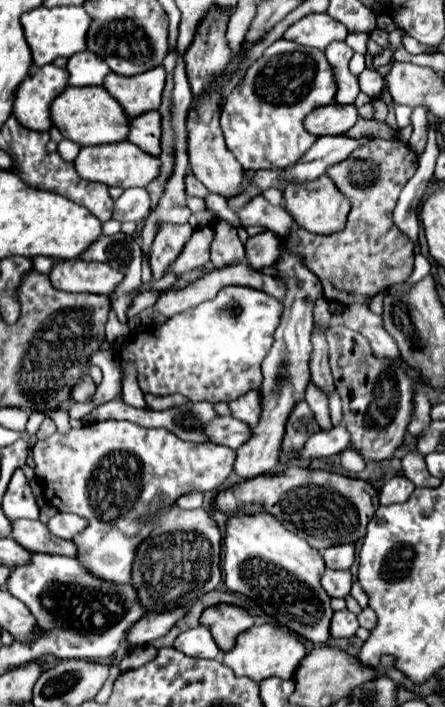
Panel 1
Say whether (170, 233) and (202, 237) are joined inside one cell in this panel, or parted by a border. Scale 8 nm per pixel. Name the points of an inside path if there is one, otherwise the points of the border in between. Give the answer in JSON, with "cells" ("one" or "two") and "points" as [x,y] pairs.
{"cells":"two","points":[[168,273],[171,264],[175,263],[175,260],[178,260],[178,257],[182,255],[183,248],[186,248],[194,229]]}

